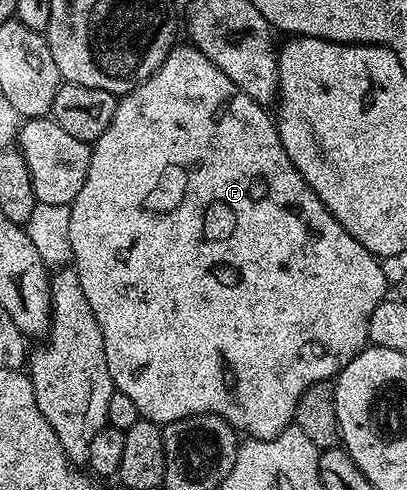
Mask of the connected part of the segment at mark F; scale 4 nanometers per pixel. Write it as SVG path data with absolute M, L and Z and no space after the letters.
M190 45L179 46L172 46L162 65L145 82L137 85L119 99L109 129L105 129L105 133L101 133L101 137L95 140L91 148L89 173L85 177L85 185L81 185L81 193L77 193L77 197L70 204L69 245L71 246L73 270L77 273L77 277L81 281L81 289L89 300L89 309L93 309L93 317L97 317L97 325L101 325L101 337L105 341L105 361L109 365L109 377L115 382L116 391L125 393L127 400L133 405L137 405L142 418L149 420L150 423L166 425L190 415L219 415L229 426L234 427L236 432L242 433L244 436L252 439L272 439L286 427L292 426L297 401L301 397L301 393L305 393L305 389L309 389L309 385L320 383L326 379L334 380L343 367L349 365L349 361L353 361L353 357L357 357L357 353L368 346L369 317L373 317L373 309L377 309L379 302L388 298L389 295L387 275L383 272L384 264L373 253L369 253L369 249L365 249L365 245L361 245L361 241L357 241L352 235L345 233L345 229L335 220L333 213L329 213L329 209L323 204L321 197L317 197L317 193L308 185L305 177L301 177L301 173L293 165L293 161L289 161L289 153L285 153L285 149L281 145L276 120L272 116L271 119L267 116L268 108L262 103L253 101L245 93L241 93L241 89L237 89L237 85L233 85L233 81L229 81L229 77L225 77L225 73L221 73L221 69L217 69L217 65L213 65L213 61L209 61L209 57L205 57L205 53L201 53L196 47Z

